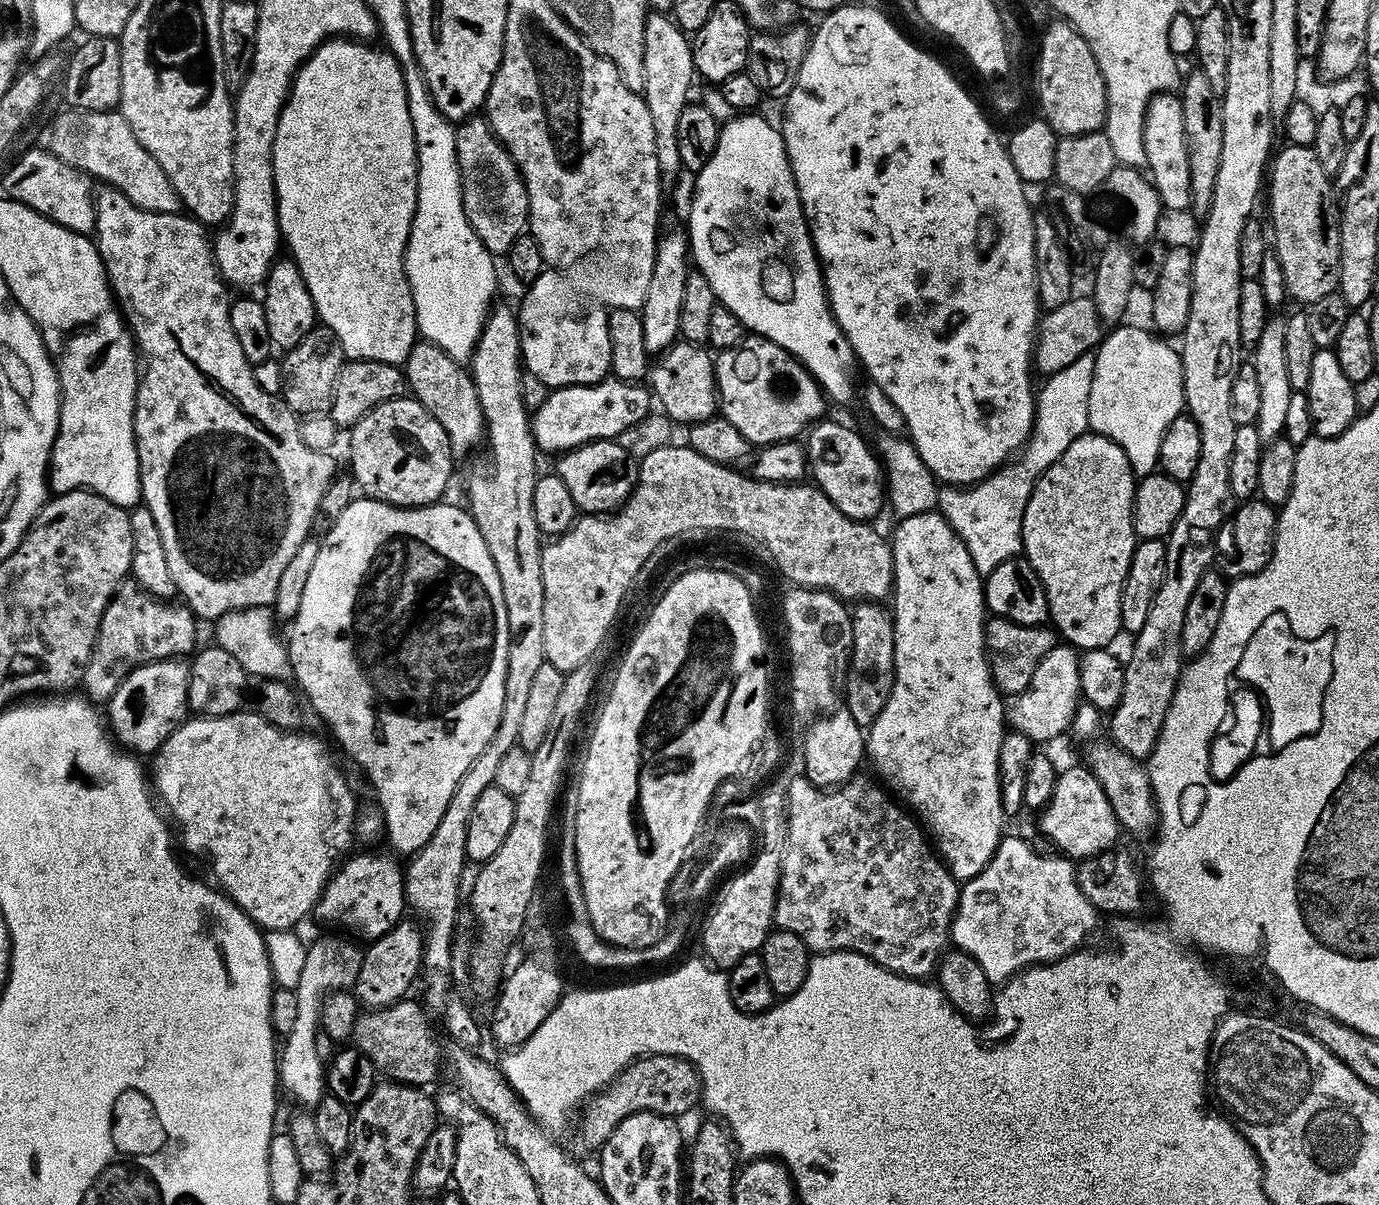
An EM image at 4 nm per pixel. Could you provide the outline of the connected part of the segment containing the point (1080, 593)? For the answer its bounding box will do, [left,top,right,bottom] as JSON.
[1020,430,1138,650]

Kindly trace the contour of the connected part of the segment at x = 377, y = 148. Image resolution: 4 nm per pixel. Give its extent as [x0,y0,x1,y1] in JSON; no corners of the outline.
[272,38,418,365]

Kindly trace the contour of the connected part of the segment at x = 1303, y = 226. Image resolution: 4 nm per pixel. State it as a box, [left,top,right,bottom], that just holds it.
[1266,144,1340,306]

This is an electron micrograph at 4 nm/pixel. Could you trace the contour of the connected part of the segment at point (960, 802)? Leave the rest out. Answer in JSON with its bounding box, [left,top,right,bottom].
[866,511,1006,882]

